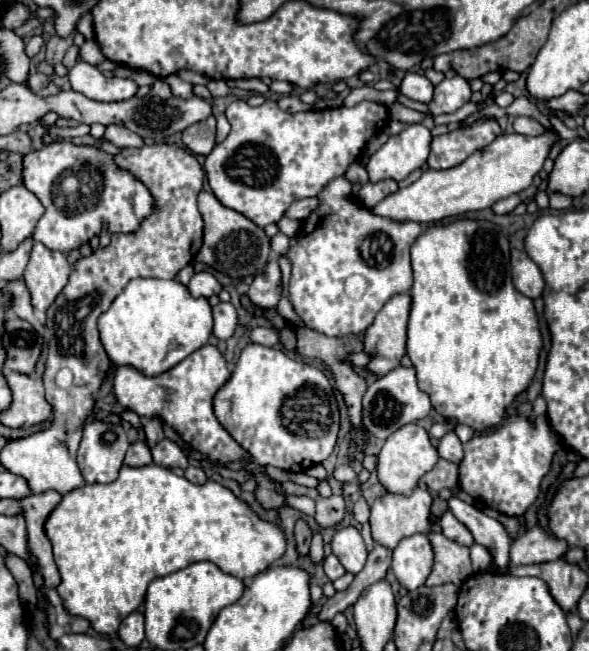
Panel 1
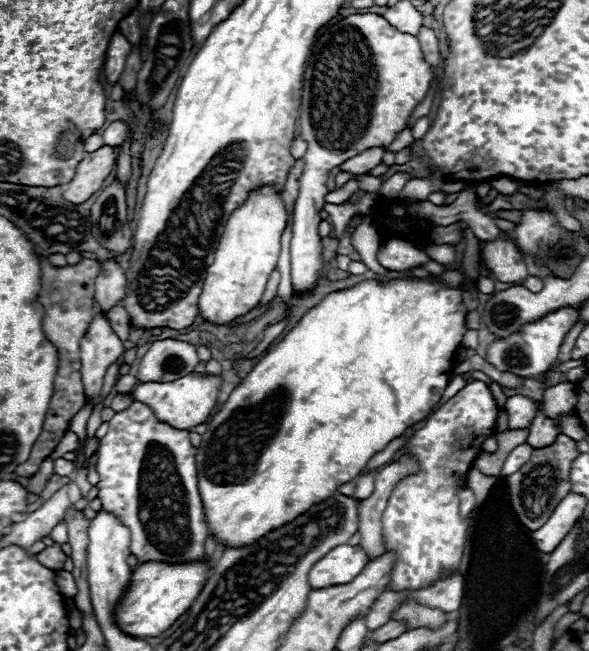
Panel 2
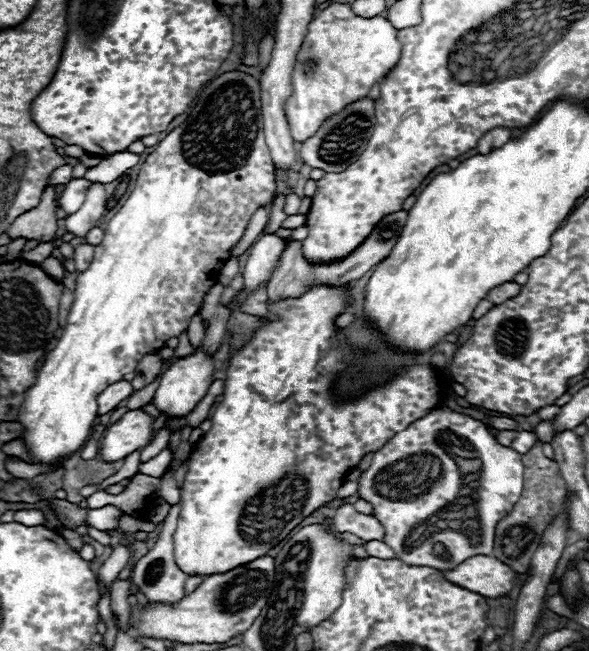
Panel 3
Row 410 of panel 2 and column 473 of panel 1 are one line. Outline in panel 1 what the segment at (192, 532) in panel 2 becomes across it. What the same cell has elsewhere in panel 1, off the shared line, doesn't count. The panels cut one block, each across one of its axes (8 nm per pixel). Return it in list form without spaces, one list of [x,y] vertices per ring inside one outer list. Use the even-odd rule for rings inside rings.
[[[494,118],[476,120],[470,126],[460,126],[448,134],[436,136],[432,140],[432,150],[428,166],[432,170],[446,170],[462,164],[470,154],[488,146],[496,136],[502,134],[502,128]]]

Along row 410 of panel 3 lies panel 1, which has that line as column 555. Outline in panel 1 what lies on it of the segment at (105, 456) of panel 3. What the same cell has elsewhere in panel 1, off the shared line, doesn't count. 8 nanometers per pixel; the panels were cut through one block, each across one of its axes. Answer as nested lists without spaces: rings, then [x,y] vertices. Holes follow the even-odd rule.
[[[554,128],[546,130],[544,136],[524,136],[516,132],[500,134],[492,144],[476,150],[468,160],[454,168],[426,170],[420,180],[406,188],[400,188],[392,196],[376,204],[374,212],[398,222],[438,222],[442,218],[490,208],[494,202],[526,190],[532,184],[532,178],[542,170],[544,160],[558,140],[560,136]]]

